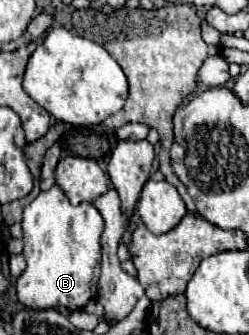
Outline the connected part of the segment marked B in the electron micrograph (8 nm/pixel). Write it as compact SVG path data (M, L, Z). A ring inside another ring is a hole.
M58 185L40 193L22 217L26 269L16 281L18 301L30 309L82 309L98 295L104 219L92 203L72 205Z

